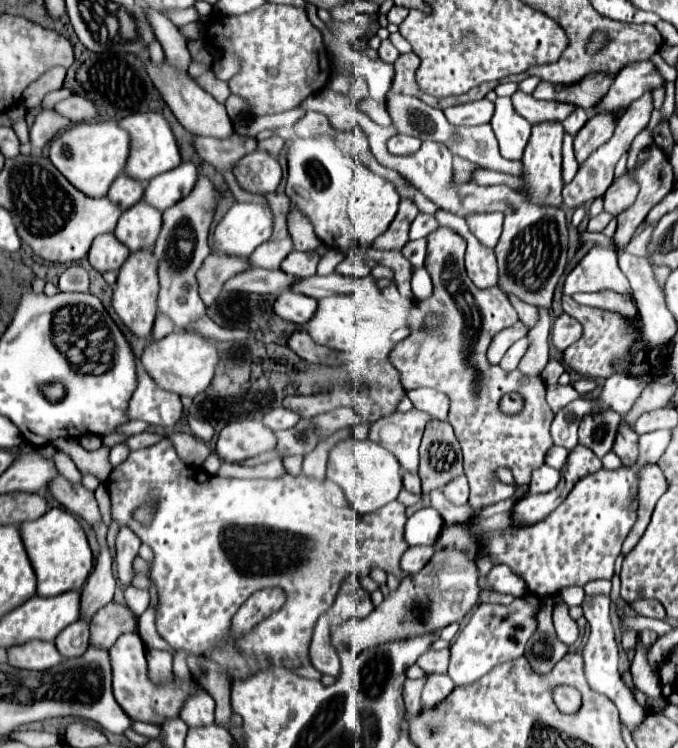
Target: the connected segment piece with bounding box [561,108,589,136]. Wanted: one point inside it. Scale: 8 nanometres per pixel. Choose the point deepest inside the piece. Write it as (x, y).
(572, 124)

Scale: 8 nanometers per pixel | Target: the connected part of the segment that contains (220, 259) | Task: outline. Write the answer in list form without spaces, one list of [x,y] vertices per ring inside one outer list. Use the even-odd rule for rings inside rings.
[[[211,252],[205,258],[205,264],[197,272],[201,300],[207,306],[215,304],[215,300],[217,300],[217,296],[221,292],[221,284],[225,284],[225,280],[229,280],[235,274],[241,274],[241,272],[245,272],[249,268],[251,268],[249,258],[227,256],[223,252]]]

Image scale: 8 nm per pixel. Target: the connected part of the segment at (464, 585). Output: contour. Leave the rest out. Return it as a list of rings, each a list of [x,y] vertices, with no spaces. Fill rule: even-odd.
[[[437,548],[431,562],[409,580],[401,580],[397,592],[389,594],[365,620],[349,620],[341,628],[331,632],[333,646],[349,644],[353,652],[361,652],[369,646],[377,646],[385,640],[399,640],[405,636],[417,636],[421,632],[437,632],[451,622],[461,622],[463,616],[479,602],[481,586],[475,560],[457,548]]]

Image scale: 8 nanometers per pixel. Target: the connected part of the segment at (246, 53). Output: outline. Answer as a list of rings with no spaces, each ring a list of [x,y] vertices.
[[[263,4],[247,14],[223,16],[211,22],[207,32],[217,50],[231,52],[239,60],[239,72],[227,84],[231,94],[245,98],[253,116],[291,110],[329,82],[331,64],[323,34],[309,22],[303,8]]]

